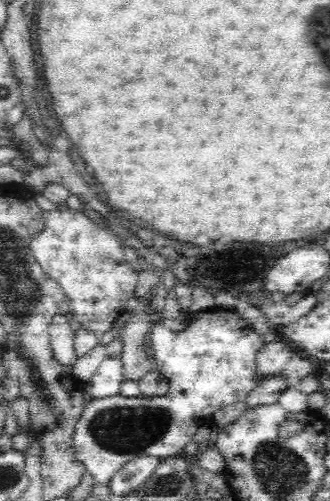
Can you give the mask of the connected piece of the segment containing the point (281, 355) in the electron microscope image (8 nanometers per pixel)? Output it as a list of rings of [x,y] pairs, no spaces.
[[[269,342],[256,356],[257,368],[260,375],[269,376],[284,372],[285,365],[292,359],[302,354],[294,344],[288,342]]]

